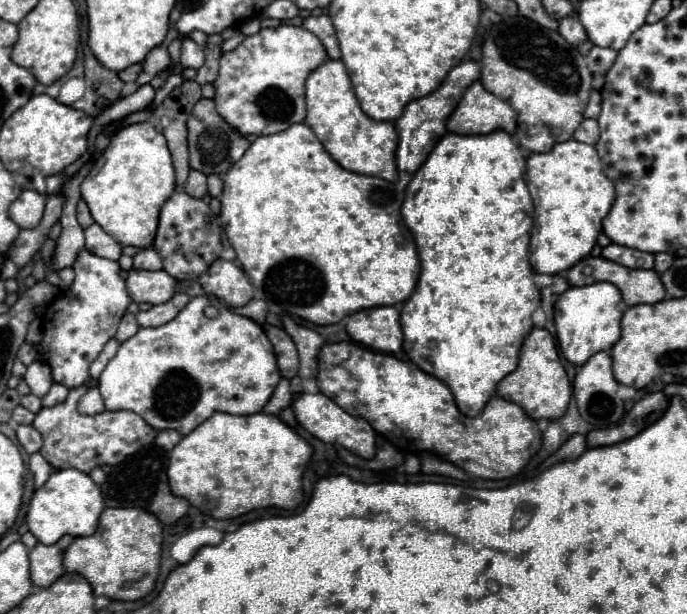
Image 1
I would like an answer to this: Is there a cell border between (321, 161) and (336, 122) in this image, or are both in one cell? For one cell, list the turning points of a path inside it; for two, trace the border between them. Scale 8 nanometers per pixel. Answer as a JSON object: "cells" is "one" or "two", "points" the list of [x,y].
{"cells":"two","points":[[304,122],[316,134],[324,149],[326,149],[330,157],[338,165],[341,165],[348,171],[352,171],[352,173],[379,177],[394,183]]}

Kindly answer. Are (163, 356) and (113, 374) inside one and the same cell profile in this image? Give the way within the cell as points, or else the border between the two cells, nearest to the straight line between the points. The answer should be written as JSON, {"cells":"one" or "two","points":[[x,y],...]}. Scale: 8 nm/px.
{"cells":"one","points":[[139,367]]}

